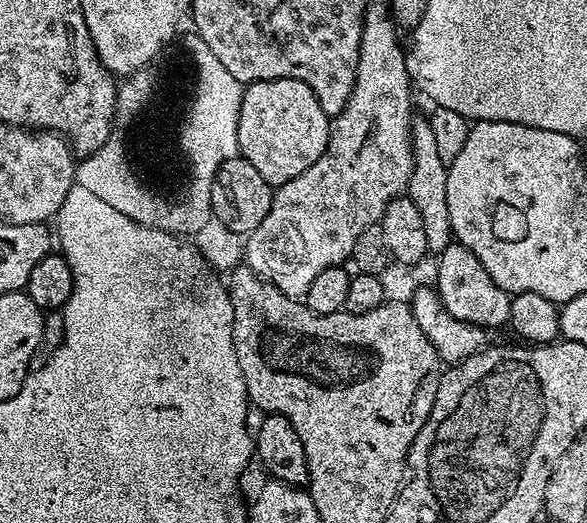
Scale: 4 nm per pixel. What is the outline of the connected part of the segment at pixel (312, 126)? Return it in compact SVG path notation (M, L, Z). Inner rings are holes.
M278 79L277 81L254 81L251 82L243 90L244 98L241 99L241 114L238 115L238 147L239 156L245 157L250 163L254 163L254 168L258 170L258 175L262 175L262 179L266 179L269 185L279 187L285 185L290 179L294 179L298 175L302 175L302 171L306 171L312 164L322 155L322 151L326 151L326 143L328 142L328 130L330 128L330 119L322 111L322 107L318 103L318 99L314 95L314 91L310 91L310 87L306 87L306 83L302 83L298 79Z

